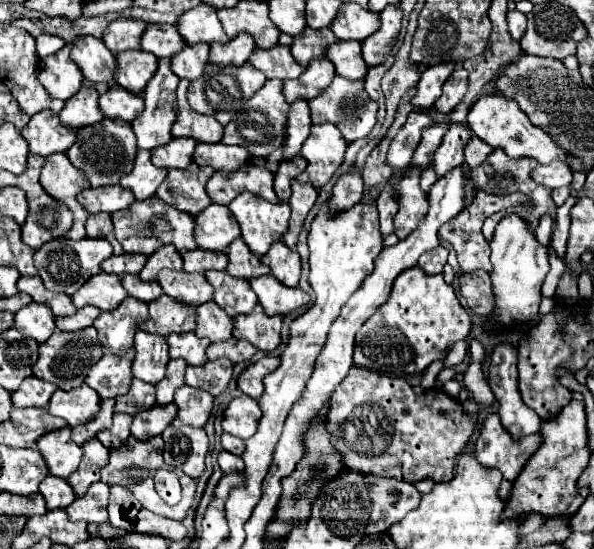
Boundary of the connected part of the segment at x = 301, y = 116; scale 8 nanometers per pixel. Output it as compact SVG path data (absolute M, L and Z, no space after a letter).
M297 100L291 104L289 120L287 120L287 132L285 132L285 144L283 144L283 158L291 160L301 152L301 146L305 138L309 136L311 118L309 118L309 102Z

